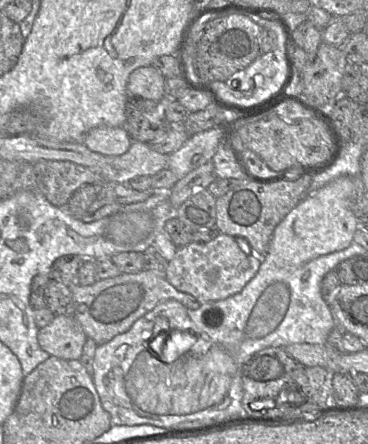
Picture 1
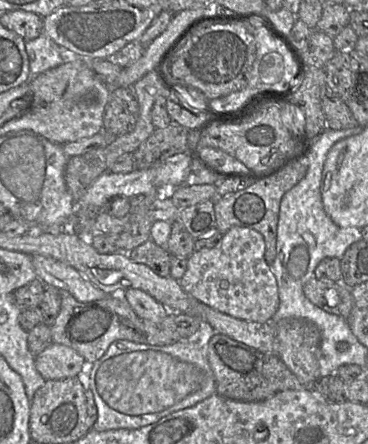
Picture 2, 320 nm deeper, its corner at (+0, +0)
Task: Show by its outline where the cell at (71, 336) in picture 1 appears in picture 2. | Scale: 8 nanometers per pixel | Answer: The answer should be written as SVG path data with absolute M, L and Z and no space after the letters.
M52 343L35 357L35 367L46 381L77 377L84 362L75 350L57 343Z

